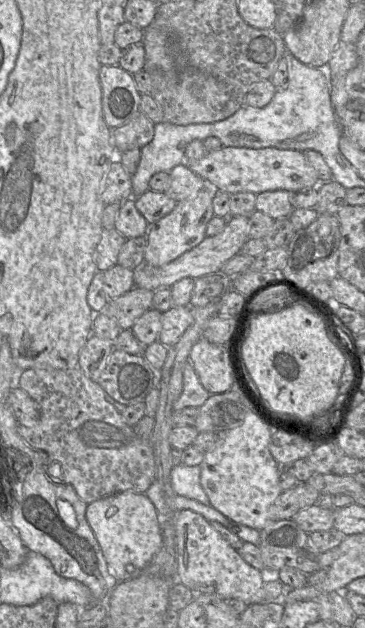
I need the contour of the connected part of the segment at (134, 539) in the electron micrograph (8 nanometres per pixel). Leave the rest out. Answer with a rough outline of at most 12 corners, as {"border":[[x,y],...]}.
{"border":[[145,493],[87,505],[86,519],[118,581],[162,546]]}

